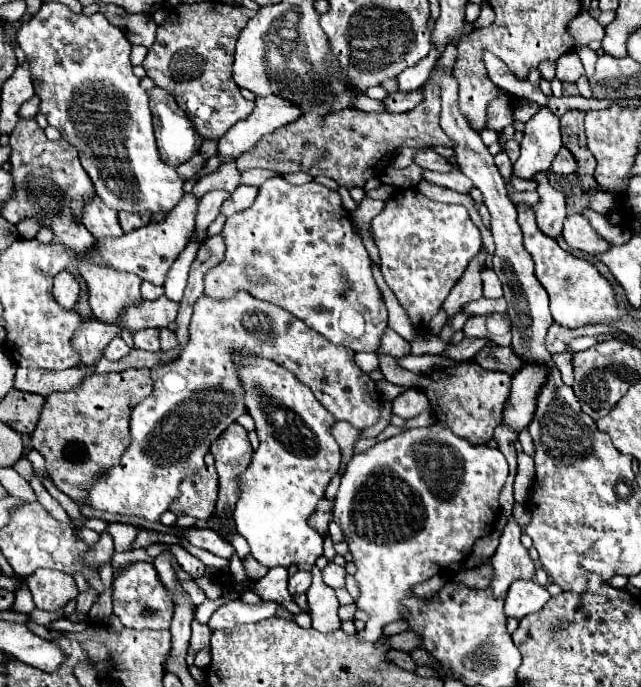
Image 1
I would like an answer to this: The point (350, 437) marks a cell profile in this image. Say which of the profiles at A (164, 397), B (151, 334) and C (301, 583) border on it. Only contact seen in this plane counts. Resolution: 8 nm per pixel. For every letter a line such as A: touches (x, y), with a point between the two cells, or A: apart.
A: touches (350, 423)
B: apart
C: apart

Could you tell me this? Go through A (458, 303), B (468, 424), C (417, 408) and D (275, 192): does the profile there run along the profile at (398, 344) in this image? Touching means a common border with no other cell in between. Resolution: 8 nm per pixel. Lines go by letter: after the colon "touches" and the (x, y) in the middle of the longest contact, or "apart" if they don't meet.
A: apart
B: touches (388, 354)
C: apart
D: touches (381, 339)

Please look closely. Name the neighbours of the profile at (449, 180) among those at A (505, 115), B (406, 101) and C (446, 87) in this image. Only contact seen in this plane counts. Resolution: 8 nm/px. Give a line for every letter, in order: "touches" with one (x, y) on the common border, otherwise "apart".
A: apart
B: apart
C: touches (467, 176)

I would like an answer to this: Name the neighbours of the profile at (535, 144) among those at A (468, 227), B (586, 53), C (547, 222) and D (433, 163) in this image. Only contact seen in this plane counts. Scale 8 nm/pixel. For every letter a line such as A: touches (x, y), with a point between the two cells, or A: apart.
A: apart
B: apart
C: touches (539, 172)
D: apart

